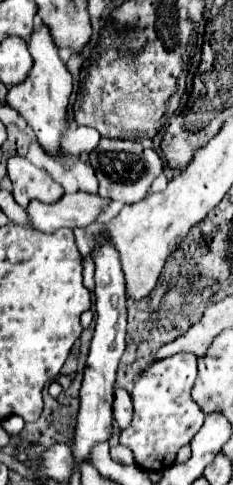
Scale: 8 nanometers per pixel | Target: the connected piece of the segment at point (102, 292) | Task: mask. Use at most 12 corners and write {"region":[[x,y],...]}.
{"region":[[109,242],[93,254],[97,326],[83,370],[73,456],[111,436],[125,352],[125,280]]}

